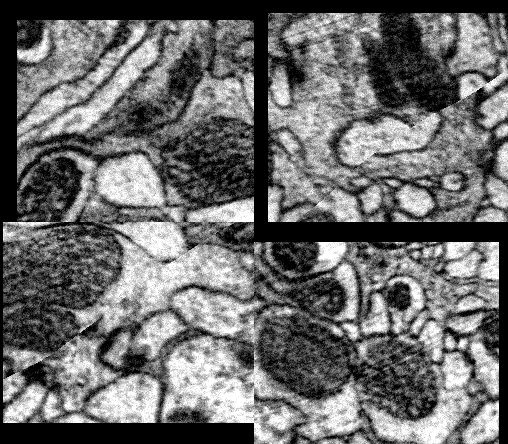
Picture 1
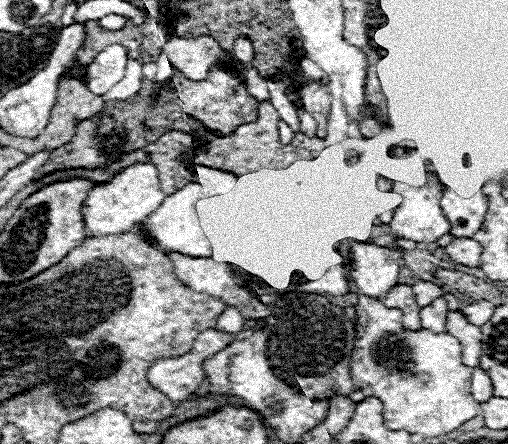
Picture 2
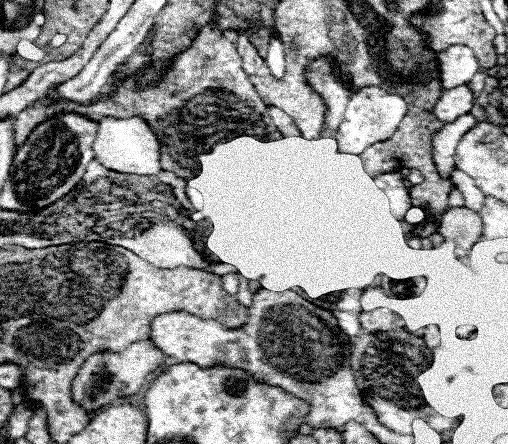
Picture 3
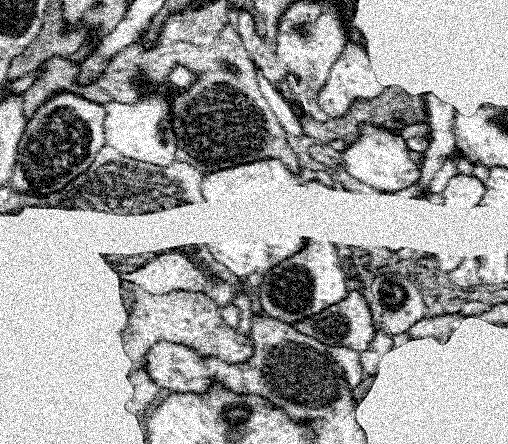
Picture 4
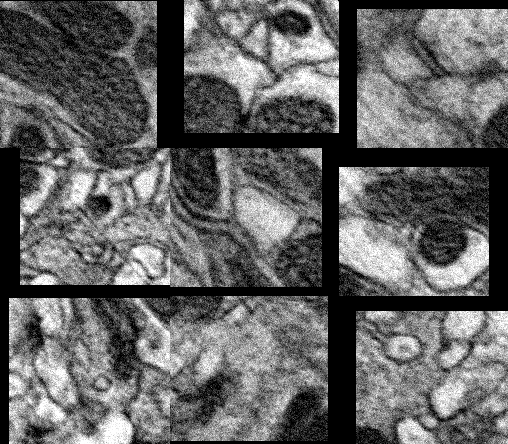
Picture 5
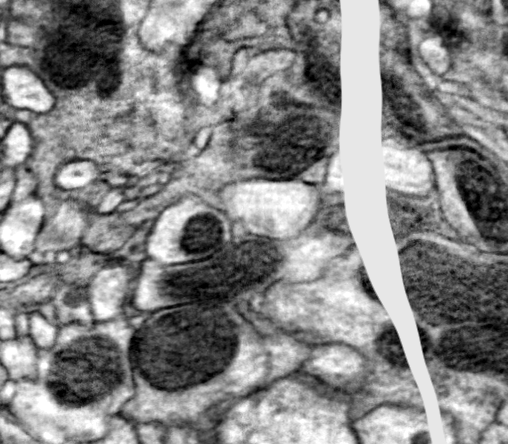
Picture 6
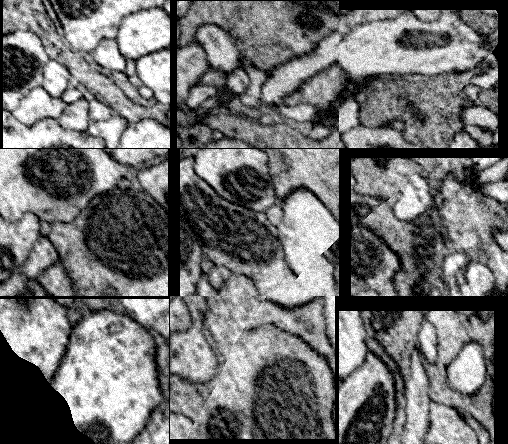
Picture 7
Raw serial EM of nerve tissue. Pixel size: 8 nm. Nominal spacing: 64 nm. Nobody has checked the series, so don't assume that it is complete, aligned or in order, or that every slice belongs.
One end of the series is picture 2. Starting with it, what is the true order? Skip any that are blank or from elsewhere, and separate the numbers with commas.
2, 7, 6, 5, 1, 3, 4

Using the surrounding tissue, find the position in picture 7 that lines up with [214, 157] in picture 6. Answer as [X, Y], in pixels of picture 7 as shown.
[317, 153]

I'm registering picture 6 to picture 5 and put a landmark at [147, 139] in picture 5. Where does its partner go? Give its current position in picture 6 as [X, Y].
[352, 265]

